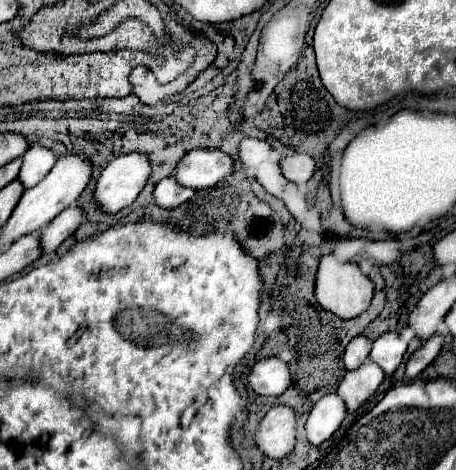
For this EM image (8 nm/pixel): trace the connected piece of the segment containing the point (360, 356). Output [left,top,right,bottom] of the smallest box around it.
[343,334,371,370]

